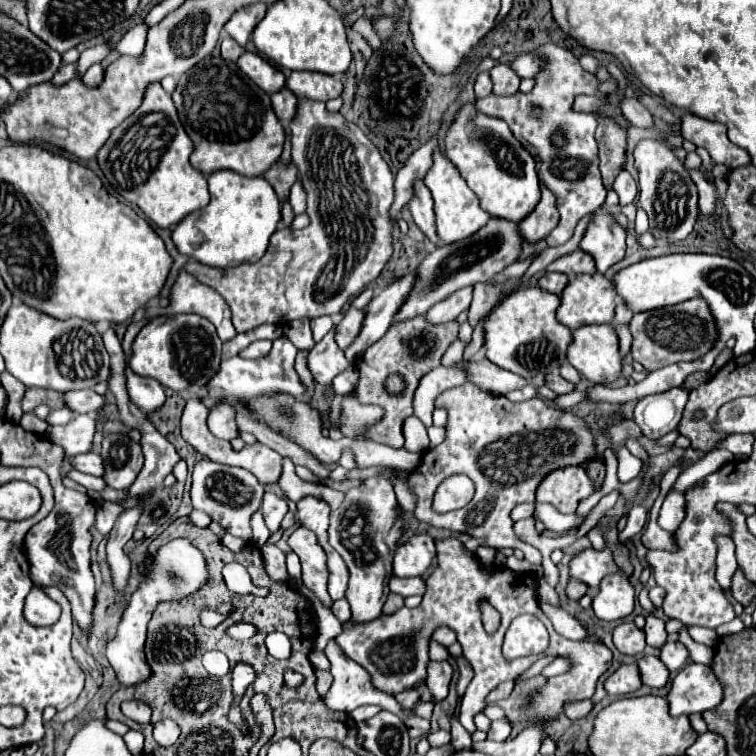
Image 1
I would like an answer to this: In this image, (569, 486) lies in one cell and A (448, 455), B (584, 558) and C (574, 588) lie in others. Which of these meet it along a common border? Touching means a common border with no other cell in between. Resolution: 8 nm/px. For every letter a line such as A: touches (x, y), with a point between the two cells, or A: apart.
A: touches (551, 471)
B: apart
C: apart

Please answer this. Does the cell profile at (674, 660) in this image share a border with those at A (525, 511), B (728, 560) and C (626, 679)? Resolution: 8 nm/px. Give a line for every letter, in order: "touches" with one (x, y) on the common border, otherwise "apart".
A: apart
B: apart
C: apart

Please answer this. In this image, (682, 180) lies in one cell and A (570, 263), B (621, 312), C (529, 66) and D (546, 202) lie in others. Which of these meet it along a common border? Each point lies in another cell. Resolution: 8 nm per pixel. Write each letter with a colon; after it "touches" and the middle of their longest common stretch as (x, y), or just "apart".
A: apart
B: apart
C: apart
D: apart

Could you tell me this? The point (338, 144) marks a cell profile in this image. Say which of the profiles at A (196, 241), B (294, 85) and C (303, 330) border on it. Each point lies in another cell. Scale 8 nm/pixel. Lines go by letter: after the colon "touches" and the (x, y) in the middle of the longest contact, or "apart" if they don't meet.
A: touches (241, 263)
B: touches (311, 99)
C: touches (297, 319)

